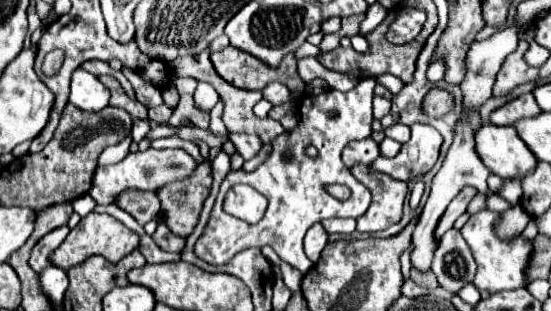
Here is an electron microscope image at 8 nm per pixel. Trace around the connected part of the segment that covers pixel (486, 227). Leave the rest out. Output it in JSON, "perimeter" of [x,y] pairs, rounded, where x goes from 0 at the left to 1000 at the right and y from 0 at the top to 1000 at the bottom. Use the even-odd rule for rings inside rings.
{"perimeter":[[[875,675],[875,682],[864,682],[853,695],[853,707],[838,727],[838,759],[842,772],[849,778],[849,791],[857,797],[857,817],[860,817],[860,836],[868,849],[868,868],[864,868],[864,894],[860,894],[860,920],[868,932],[886,932],[889,945],[900,945],[900,939],[911,939],[911,932],[933,932],[933,926],[944,926],[944,920],[955,920],[955,842],[962,830],[962,791],[966,778],[951,772],[947,759],[933,765],[933,772],[907,772],[897,740],[893,740],[893,720],[897,707],[904,701],[900,682],[886,682],[886,675]]]}

